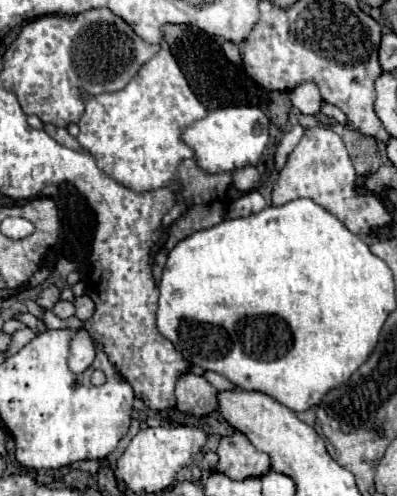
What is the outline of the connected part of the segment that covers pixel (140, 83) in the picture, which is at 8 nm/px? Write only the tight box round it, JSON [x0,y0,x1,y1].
[77,46,207,192]

